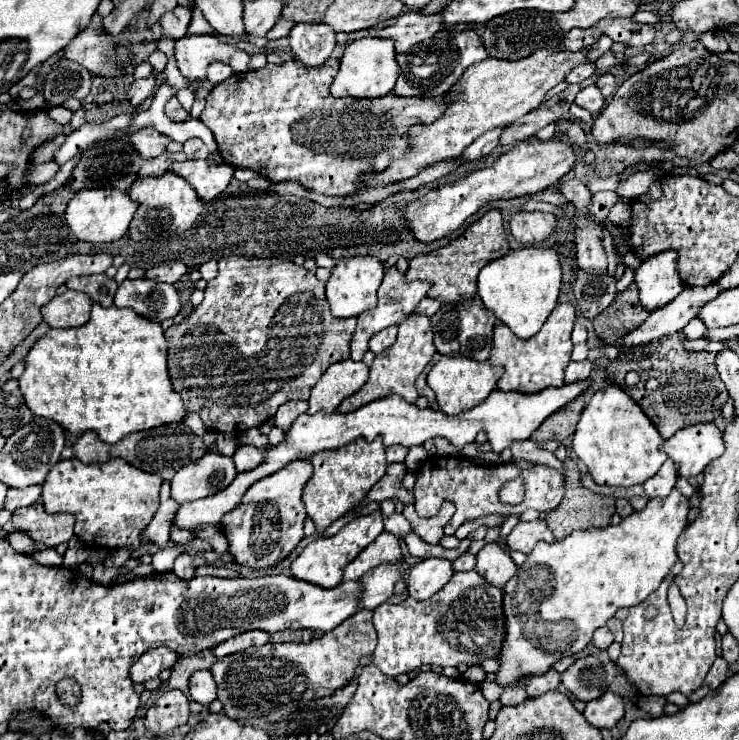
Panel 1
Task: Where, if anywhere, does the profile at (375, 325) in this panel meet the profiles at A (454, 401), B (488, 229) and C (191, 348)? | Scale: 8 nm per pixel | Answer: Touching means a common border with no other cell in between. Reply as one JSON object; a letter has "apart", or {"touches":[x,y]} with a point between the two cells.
{"A":"apart","B":{"touches":[421,280]},"C":{"touches":[354,330]}}

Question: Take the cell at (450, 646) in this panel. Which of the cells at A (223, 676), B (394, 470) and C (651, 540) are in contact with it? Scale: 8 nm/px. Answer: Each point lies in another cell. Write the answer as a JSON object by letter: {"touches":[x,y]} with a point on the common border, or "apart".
{"A":{"touches":[375,631]},"B":"apart","C":{"touches":[505,624]}}

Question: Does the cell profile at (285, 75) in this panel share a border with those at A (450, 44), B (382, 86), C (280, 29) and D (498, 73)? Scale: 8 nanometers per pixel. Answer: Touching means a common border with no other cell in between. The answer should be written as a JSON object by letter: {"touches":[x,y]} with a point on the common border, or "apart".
{"A":{"touches":[418,95]},"B":{"touches":[351,97]},"C":"apart","D":{"touches":[409,145]}}

